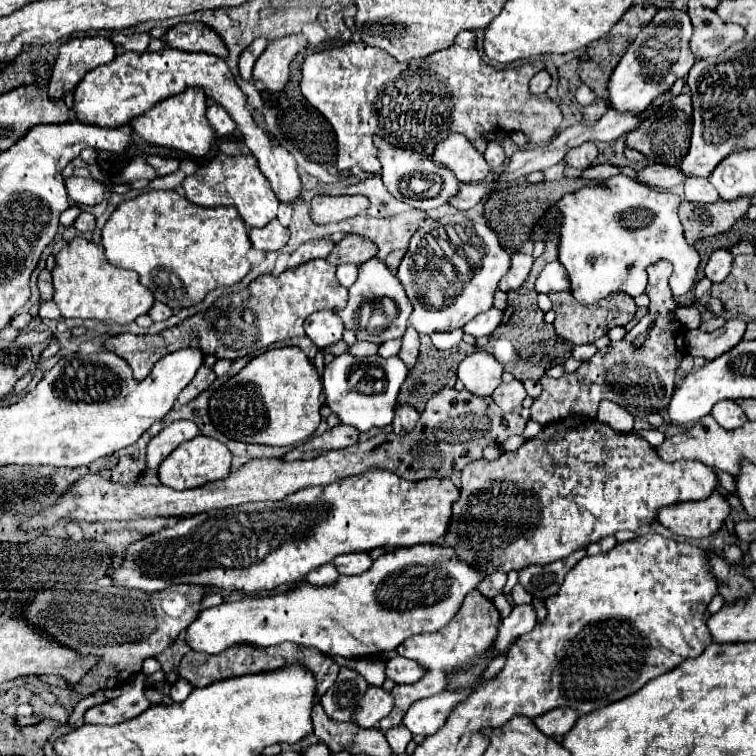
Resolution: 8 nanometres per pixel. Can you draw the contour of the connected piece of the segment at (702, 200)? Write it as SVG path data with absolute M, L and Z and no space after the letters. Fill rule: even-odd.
M686 178L684 192L688 202L698 202L698 204L710 204L720 198L708 178Z

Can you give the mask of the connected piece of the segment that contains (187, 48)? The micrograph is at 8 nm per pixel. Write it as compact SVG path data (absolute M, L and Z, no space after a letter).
M200 22L176 24L164 36L164 42L170 48L180 48L184 52L210 52L220 58L228 56L228 48L224 48L224 40L220 40L220 36L216 36L216 32L208 28L208 24L200 24Z

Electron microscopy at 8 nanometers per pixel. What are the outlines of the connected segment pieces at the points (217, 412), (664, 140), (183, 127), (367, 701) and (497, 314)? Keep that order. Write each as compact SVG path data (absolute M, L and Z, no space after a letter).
M286 346L252 358L236 376L228 378L210 398L210 418L232 440L270 446L302 444L322 420L320 394L322 380L312 360L298 346Z
M682 94L680 98L672 98L666 104L662 104L660 110L656 110L638 128L634 128L626 136L626 146L636 148L650 162L676 166L676 164L680 164L680 160L684 160L684 152L688 152L690 134L692 134L692 102L690 102L688 94Z
M188 88L172 98L158 102L148 112L136 116L134 120L130 120L130 126L138 136L142 136L150 144L182 150L192 156L206 156L216 140L216 132L212 132L212 126L208 124L208 118L206 118L206 108L208 106L206 106L204 90Z
M368 686L368 692L364 692L364 698L354 710L354 722L364 728L376 728L382 718L386 718L394 708L394 700L390 692L386 692L382 686Z
M492 308L492 310L484 312L484 314L478 314L472 322L468 322L468 324L464 326L464 332L466 332L466 334L472 334L474 338L478 338L478 336L488 336L488 334L500 324L500 318L502 318L502 310Z

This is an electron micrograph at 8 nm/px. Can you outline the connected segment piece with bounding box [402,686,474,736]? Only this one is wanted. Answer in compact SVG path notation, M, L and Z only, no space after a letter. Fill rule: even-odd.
M472 688L460 690L460 692L440 692L440 696L432 696L432 698L424 698L424 700L416 700L416 704L412 704L402 720L402 724L412 732L412 734L434 734L444 720L448 718L448 714L452 712L452 708L464 700Z

